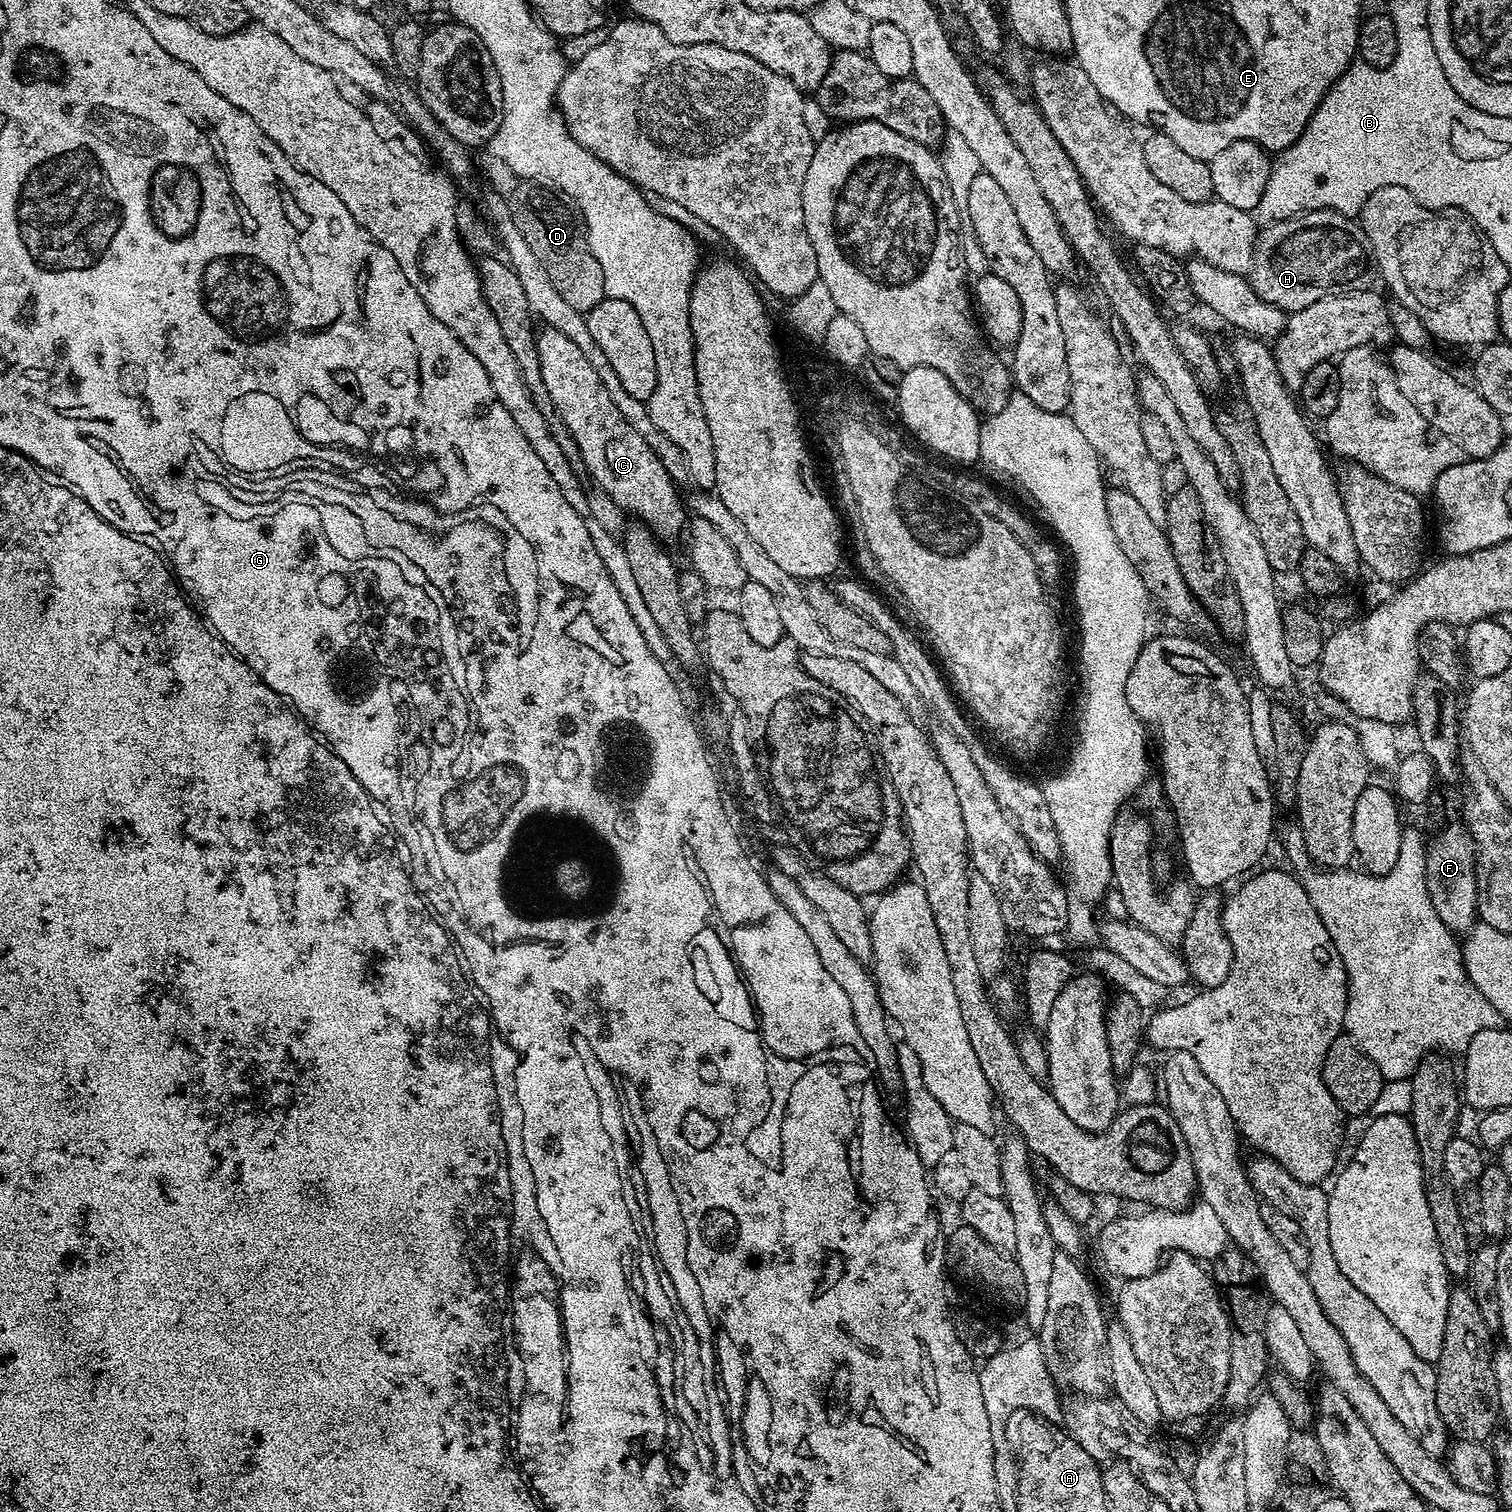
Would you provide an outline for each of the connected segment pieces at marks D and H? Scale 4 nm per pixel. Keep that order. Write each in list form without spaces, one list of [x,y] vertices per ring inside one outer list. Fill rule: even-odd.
[[[535,182],[517,183],[512,197],[507,197],[514,226],[522,232],[538,262],[546,268],[547,277],[554,282],[558,293],[575,310],[587,314],[598,302],[606,299],[602,266],[588,245],[588,229],[575,204],[559,191]]]
[[[1319,208],[1317,212],[1302,212],[1288,220],[1279,220],[1259,229],[1253,246],[1250,283],[1266,302],[1278,306],[1286,314],[1302,310],[1327,296],[1343,292],[1360,292],[1374,280],[1374,257],[1364,232],[1352,216],[1344,216],[1333,208]]]

